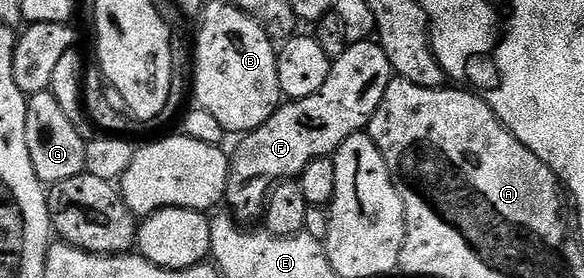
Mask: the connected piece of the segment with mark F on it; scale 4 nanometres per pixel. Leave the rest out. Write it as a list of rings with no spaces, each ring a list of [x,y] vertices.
[[[368,41],[366,43],[353,43],[347,46],[345,53],[337,57],[331,64],[329,78],[325,85],[313,93],[313,97],[304,99],[293,99],[284,102],[255,131],[246,132],[239,143],[239,148],[229,155],[231,168],[227,178],[227,193],[225,196],[225,207],[228,212],[240,224],[251,225],[255,218],[262,216],[265,211],[265,204],[272,191],[281,183],[298,180],[299,174],[309,165],[318,159],[326,159],[334,156],[337,148],[349,137],[360,134],[370,124],[373,113],[381,105],[385,97],[385,89],[389,89],[393,72],[389,65],[389,57],[385,57],[385,49],[379,46],[378,42]]]

